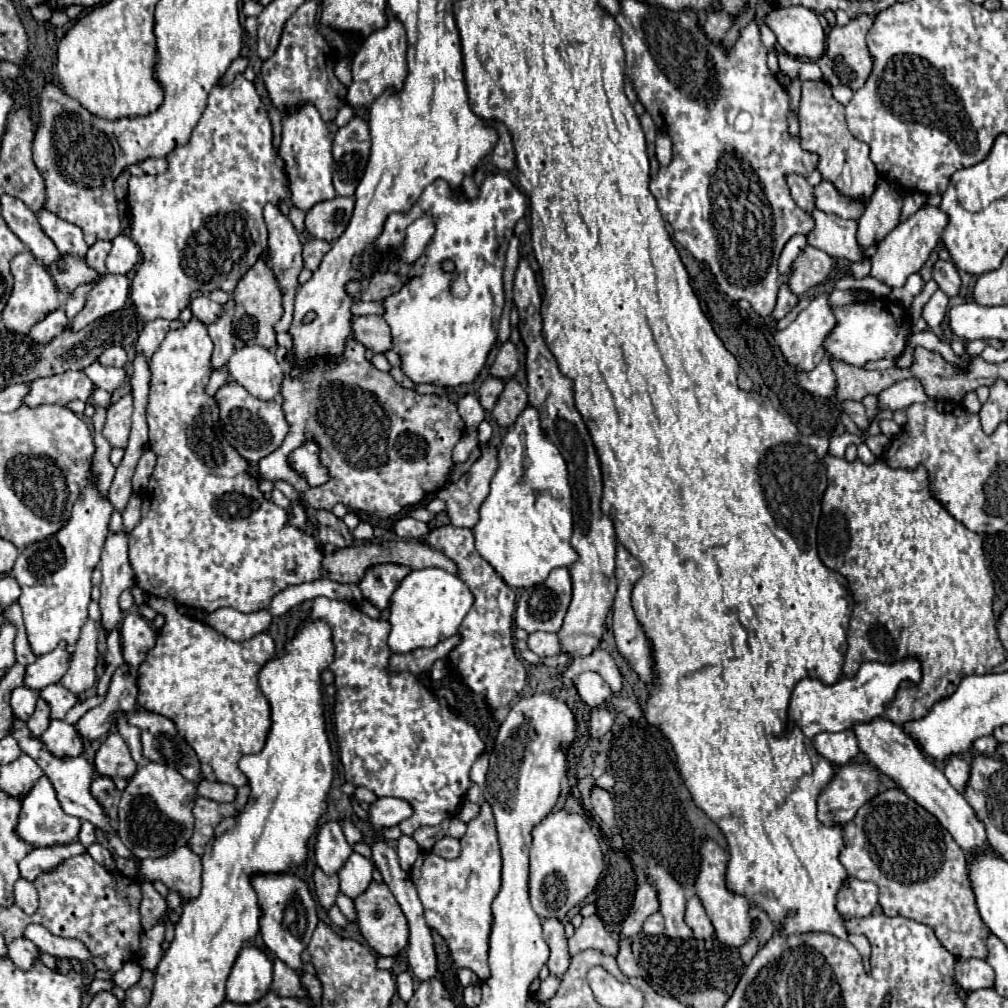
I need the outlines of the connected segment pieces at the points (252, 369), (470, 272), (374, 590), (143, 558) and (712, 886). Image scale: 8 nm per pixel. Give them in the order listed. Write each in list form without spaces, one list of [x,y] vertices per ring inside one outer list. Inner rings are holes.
[[[263,346],[235,350],[227,368],[231,378],[259,400],[271,400],[281,390],[283,368],[275,360],[275,354]]]
[[[495,174],[489,176],[479,192],[477,200],[467,200],[463,194],[455,194],[449,190],[447,182],[435,180],[429,184],[417,204],[411,208],[407,214],[391,214],[385,222],[383,234],[379,236],[377,248],[379,250],[389,250],[397,248],[403,240],[403,230],[407,224],[421,214],[431,214],[435,218],[435,236],[427,244],[425,258],[421,264],[413,266],[411,278],[409,278],[409,264],[401,262],[391,262],[385,264],[383,270],[393,270],[403,274],[409,282],[399,290],[399,294],[393,294],[383,300],[385,314],[383,318],[387,320],[393,336],[393,350],[401,356],[403,372],[415,382],[415,384],[437,384],[445,388],[457,388],[461,384],[469,384],[477,378],[481,368],[487,362],[487,356],[495,344],[497,328],[495,328],[495,316],[493,308],[495,304],[503,304],[503,266],[505,266],[505,252],[509,246],[509,240],[514,235],[514,227],[521,216],[525,214],[525,196],[511,184],[509,178]],[[441,260],[453,260],[455,262],[455,272],[443,272],[441,270]],[[459,280],[465,280],[467,284],[467,294],[459,296],[455,294],[455,284]]]
[[[379,564],[367,570],[363,576],[359,588],[363,596],[375,604],[379,610],[385,610],[389,606],[389,600],[393,596],[393,590],[401,584],[401,580],[409,574],[411,570],[405,566],[395,566],[395,564]]]
[[[191,318],[183,328],[171,330],[151,356],[147,424],[149,448],[157,454],[157,464],[145,492],[141,522],[131,530],[129,562],[135,572],[135,586],[141,588],[145,596],[165,598],[205,612],[215,612],[219,608],[257,612],[267,608],[267,602],[279,590],[291,584],[321,580],[327,576],[327,570],[317,540],[299,534],[293,526],[285,526],[285,510],[263,498],[257,490],[259,480],[247,474],[247,460],[221,436],[215,398],[203,394],[211,374],[211,350],[213,342],[207,334],[207,326]]]
[[[711,838],[701,840],[701,866],[695,876],[695,894],[699,896],[703,908],[707,910],[707,916],[711,918],[715,926],[717,940],[723,942],[725,946],[739,948],[741,944],[747,942],[753,930],[753,922],[749,922],[749,902],[745,898],[735,898],[725,886],[725,868],[727,868],[727,852]]]

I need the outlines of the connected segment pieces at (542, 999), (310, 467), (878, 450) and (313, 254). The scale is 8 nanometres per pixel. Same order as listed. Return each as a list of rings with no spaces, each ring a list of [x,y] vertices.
[[[547,976],[547,978],[541,982],[541,988],[539,988],[539,992],[537,992],[537,1002],[539,1002],[539,1004],[545,1004],[547,1000],[551,1000],[551,998],[555,996],[557,988],[559,988],[559,980]]]
[[[307,438],[299,448],[295,448],[289,454],[289,464],[299,472],[301,478],[305,478],[311,488],[323,486],[331,478],[327,466],[319,458],[319,444],[315,442],[315,438]]]
[[[869,435],[865,439],[864,443],[869,447],[869,449],[876,455],[881,456],[885,453],[889,444],[891,444],[891,440],[887,438],[885,435]]]
[[[307,238],[307,242],[303,244],[303,260],[305,260],[305,268],[315,270],[321,262],[321,258],[327,254],[327,250],[331,250],[331,244],[327,240],[319,240],[319,238]]]

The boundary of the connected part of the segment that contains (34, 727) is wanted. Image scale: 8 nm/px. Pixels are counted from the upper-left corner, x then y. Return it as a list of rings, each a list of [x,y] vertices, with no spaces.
[[[39,696],[39,698],[37,698],[35,712],[33,712],[33,716],[27,720],[27,726],[29,726],[31,734],[35,734],[35,736],[39,738],[39,736],[49,728],[49,724],[51,724],[51,708],[49,708],[49,704]]]

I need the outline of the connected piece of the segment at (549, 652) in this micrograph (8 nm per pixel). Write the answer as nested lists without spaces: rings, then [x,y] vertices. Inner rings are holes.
[[[533,632],[527,638],[527,646],[537,656],[557,656],[559,654],[559,638],[549,632]]]

